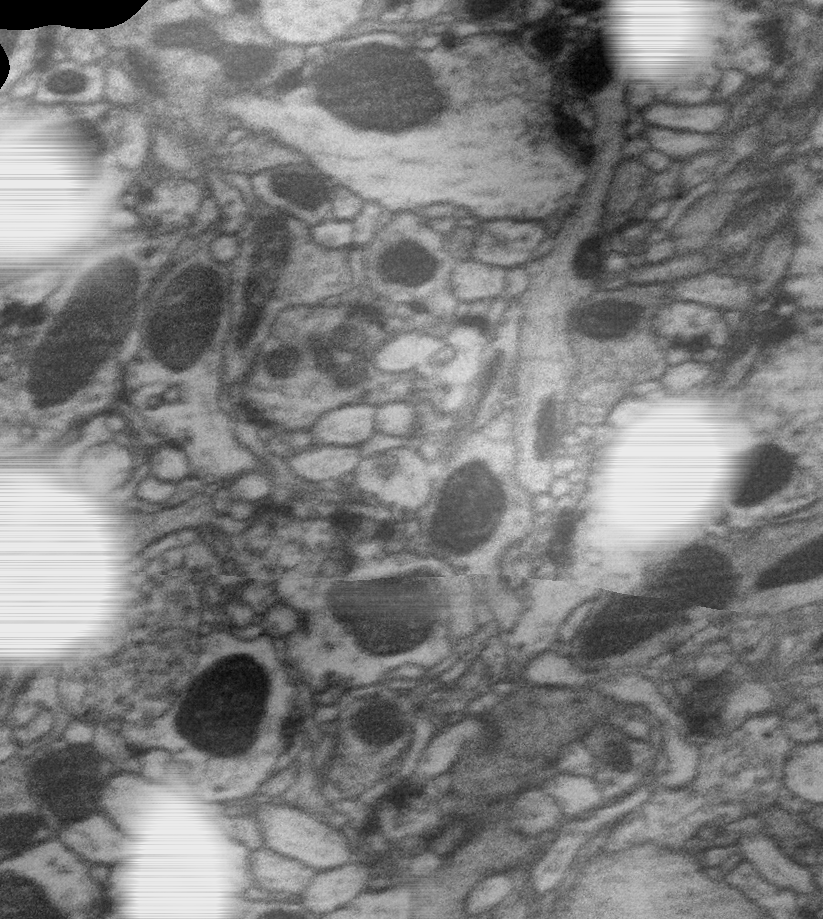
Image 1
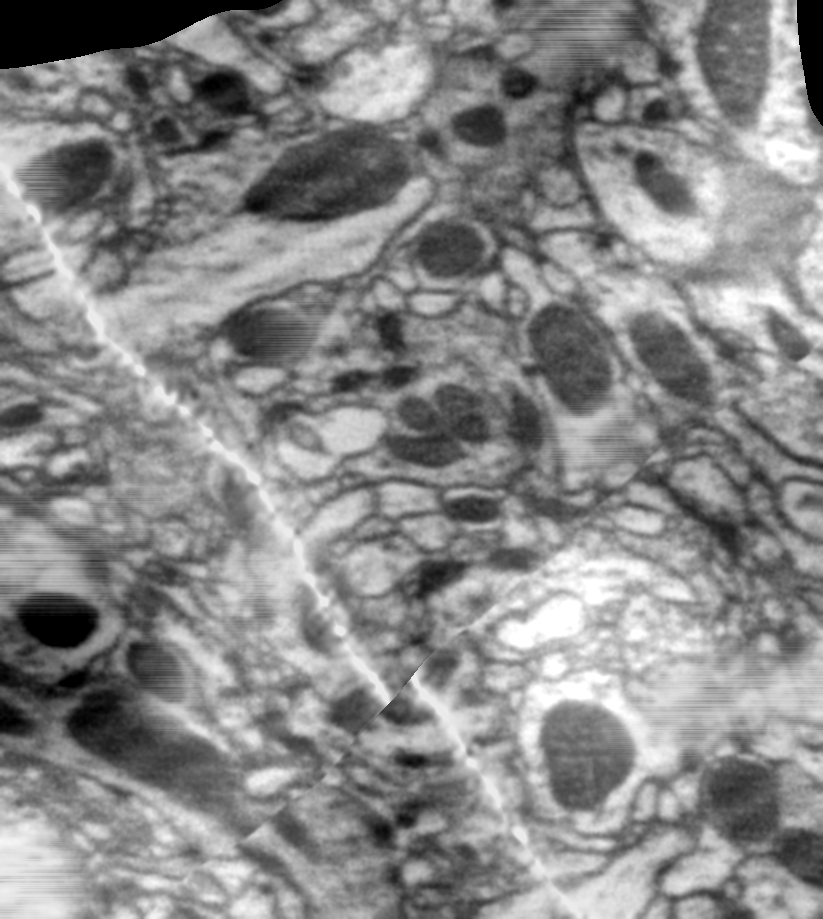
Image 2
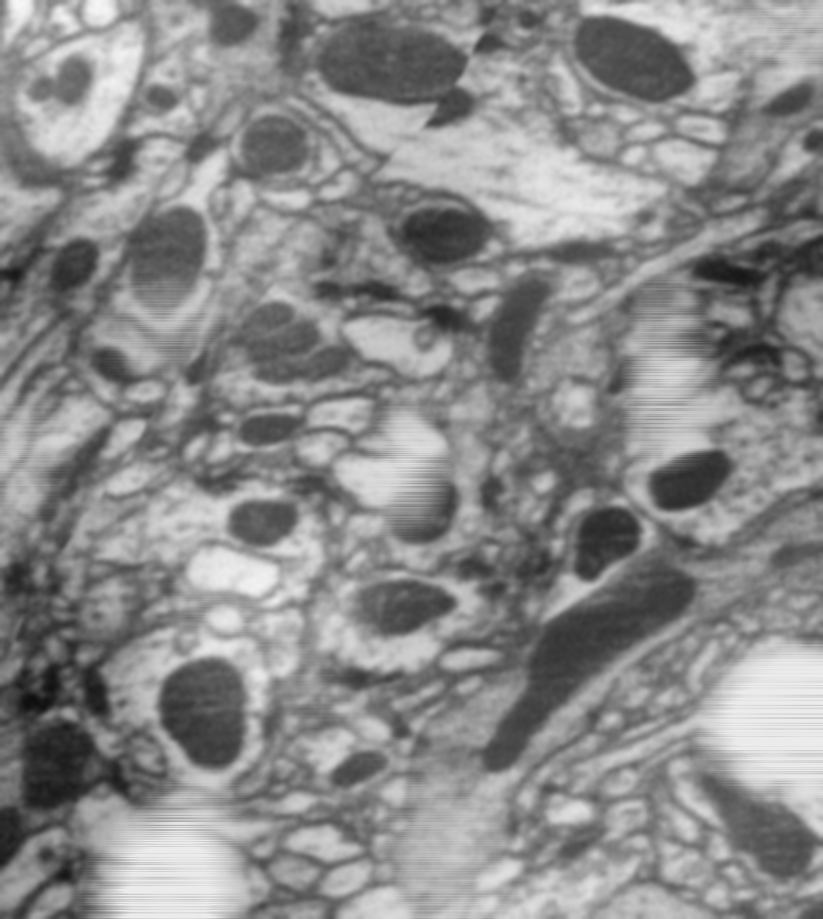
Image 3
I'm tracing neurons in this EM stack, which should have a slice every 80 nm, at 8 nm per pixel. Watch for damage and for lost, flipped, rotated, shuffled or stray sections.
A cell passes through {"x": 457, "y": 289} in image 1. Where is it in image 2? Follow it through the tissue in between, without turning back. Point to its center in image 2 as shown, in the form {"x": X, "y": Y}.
{"x": 260, "y": 380}

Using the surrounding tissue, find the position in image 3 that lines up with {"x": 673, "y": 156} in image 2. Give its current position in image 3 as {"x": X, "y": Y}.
{"x": 47, "y": 74}

